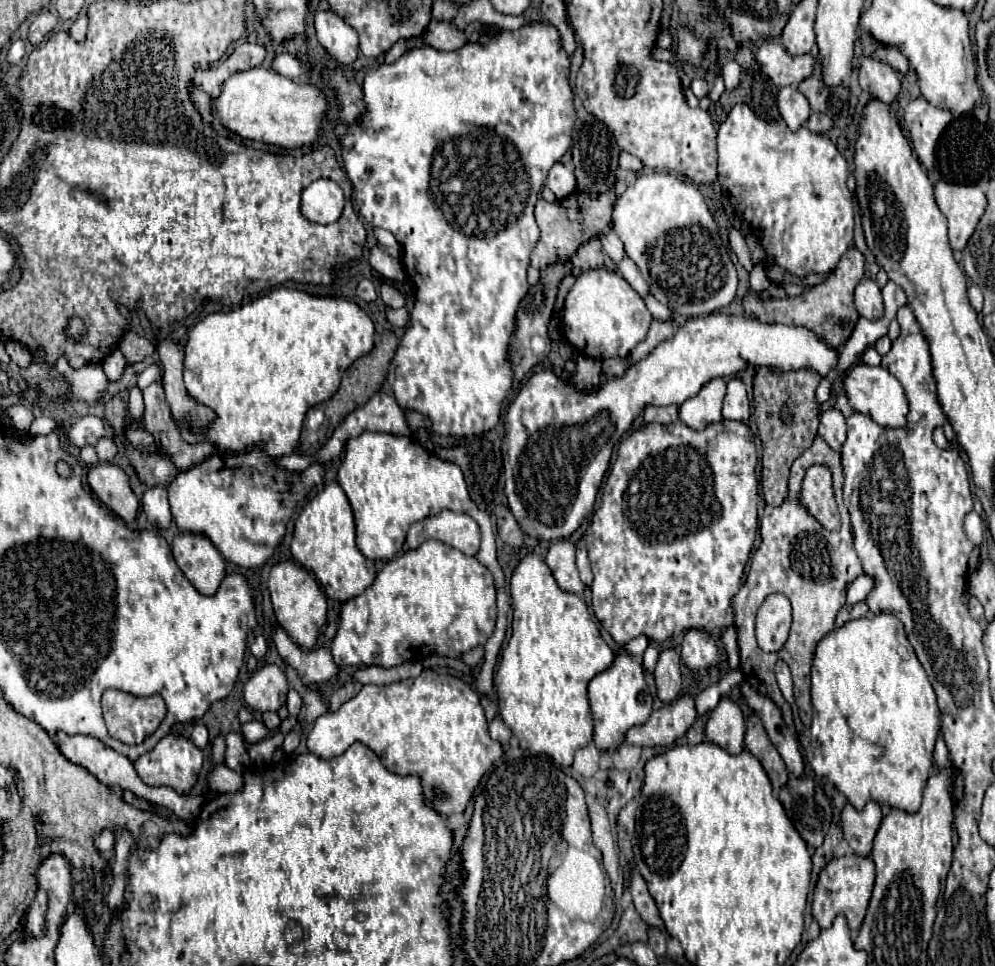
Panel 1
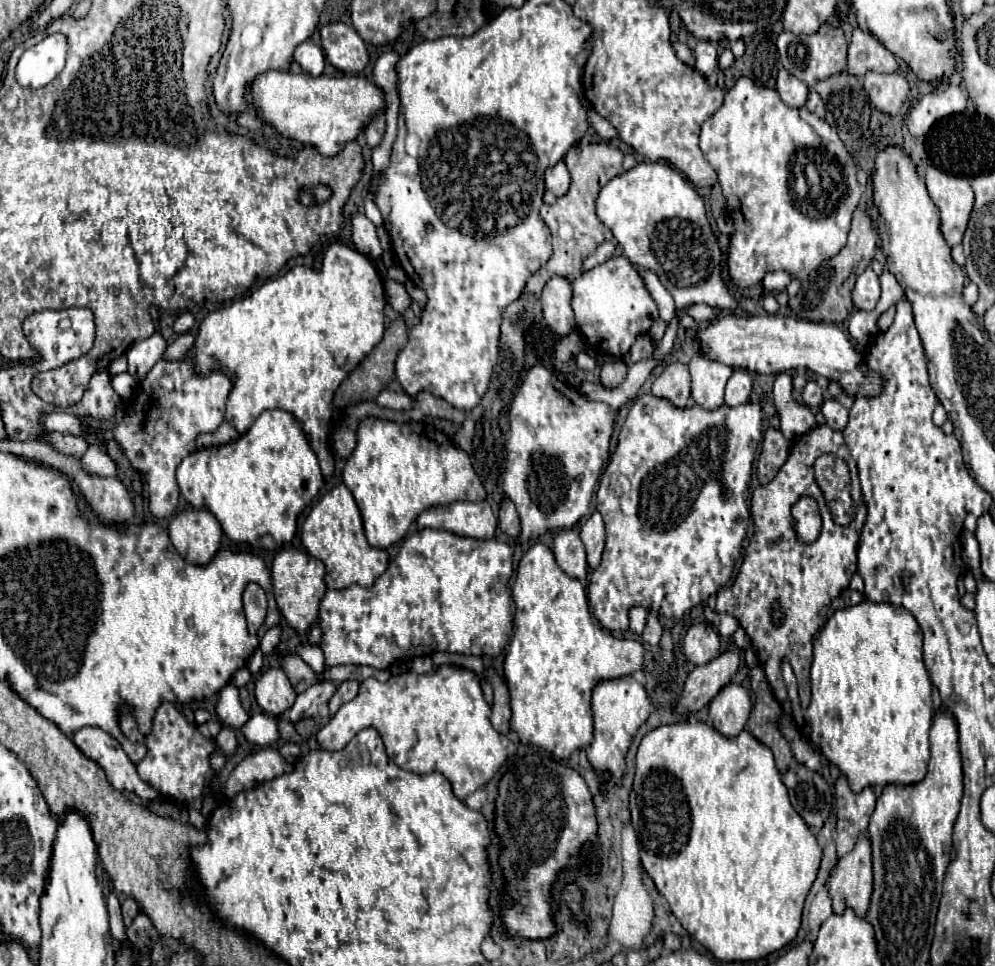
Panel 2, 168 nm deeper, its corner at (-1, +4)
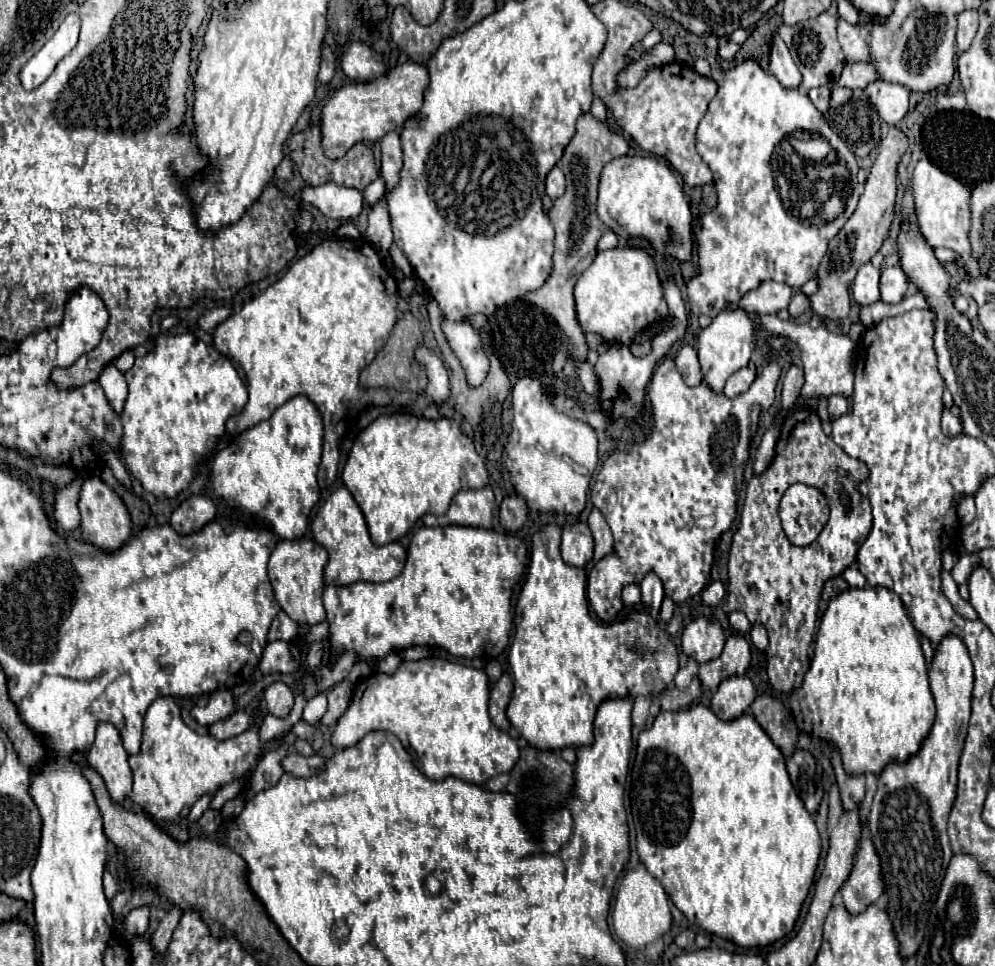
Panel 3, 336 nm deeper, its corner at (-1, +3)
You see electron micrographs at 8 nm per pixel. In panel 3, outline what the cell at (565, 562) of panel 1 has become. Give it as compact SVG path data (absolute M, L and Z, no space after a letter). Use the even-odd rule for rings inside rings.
M572 522L562 528L562 560L570 566L582 568L592 558L592 534L586 522Z

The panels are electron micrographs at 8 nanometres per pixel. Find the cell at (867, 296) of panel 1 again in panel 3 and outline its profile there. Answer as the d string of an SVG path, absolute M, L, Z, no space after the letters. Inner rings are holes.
M870 262L858 270L856 280L852 284L852 296L860 306L870 306L880 300L878 280L880 280L880 270L874 268Z

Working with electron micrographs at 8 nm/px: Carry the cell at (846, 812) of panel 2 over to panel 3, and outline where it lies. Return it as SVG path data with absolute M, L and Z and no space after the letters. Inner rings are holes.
M834 750L832 756L832 768L836 774L836 782L840 788L840 798L842 798L842 806L844 810L854 810L862 804L864 794L866 794L866 784L864 784L864 776L848 776L842 768L842 760L840 754Z

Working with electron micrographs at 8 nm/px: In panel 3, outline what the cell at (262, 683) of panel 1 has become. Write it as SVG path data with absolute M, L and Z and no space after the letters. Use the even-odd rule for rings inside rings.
M274 682L266 688L264 692L264 700L266 700L266 708L272 716L278 716L278 718L286 718L288 712L292 710L294 706L294 696L292 696L292 690L288 684L284 682Z

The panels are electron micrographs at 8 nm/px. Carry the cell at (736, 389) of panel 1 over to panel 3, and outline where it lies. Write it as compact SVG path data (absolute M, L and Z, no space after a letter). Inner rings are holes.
M752 364L746 366L746 368L742 368L742 370L738 370L738 372L734 372L728 378L726 386L724 386L724 396L734 398L734 396L746 392L750 388L750 384L754 382L754 378L756 378L756 372L754 372L754 366Z

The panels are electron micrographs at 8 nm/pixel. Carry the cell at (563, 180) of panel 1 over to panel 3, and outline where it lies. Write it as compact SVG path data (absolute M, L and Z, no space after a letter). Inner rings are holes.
M554 166L546 178L546 194L554 200L558 196L562 196L566 190L566 182L564 182L564 174L558 166Z

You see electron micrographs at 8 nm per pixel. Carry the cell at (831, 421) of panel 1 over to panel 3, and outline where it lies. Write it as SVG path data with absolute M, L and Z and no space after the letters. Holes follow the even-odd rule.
M830 396L828 398L828 414L830 414L830 420L838 420L840 416L844 416L848 412L848 404L846 404L846 398L844 396Z

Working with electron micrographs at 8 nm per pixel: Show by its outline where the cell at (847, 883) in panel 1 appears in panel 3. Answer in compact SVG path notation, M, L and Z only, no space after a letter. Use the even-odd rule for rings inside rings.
M862 836L854 856L854 868L840 888L844 908L850 914L864 912L880 898L882 888L884 884L880 880L880 860L876 856L876 850L872 848L870 836Z

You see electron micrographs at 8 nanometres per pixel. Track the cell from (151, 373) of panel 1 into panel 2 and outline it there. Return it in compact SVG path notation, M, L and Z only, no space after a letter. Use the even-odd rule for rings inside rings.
M194 331L184 333L178 339L174 339L168 345L168 349L164 353L164 359L186 359L192 353L192 349L194 349L194 339L196 339Z

